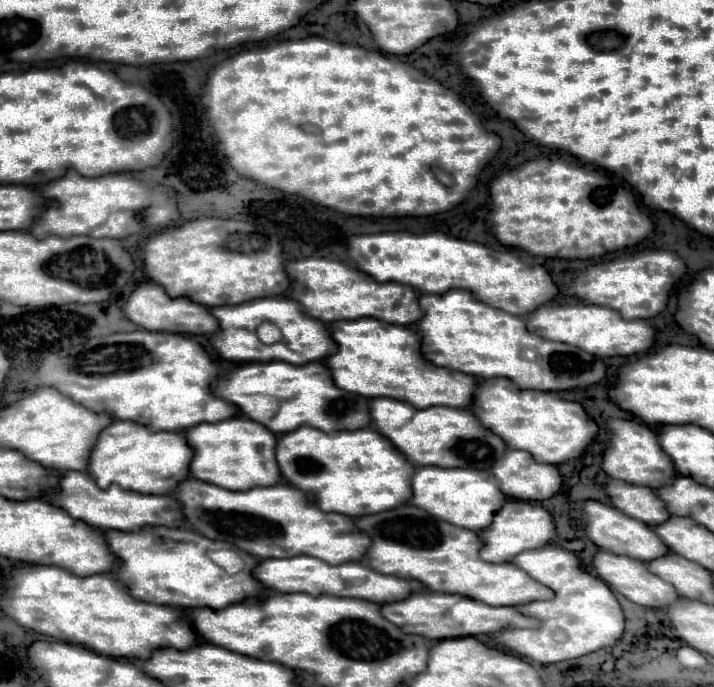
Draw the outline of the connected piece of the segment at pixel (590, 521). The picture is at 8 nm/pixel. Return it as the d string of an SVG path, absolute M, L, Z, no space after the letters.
M586 501L582 521L586 523L586 535L604 551L612 551L616 555L626 555L626 557L632 557L632 559L638 559L644 563L652 561L652 559L660 559L670 553L666 543L652 531L650 525L624 515L616 507L608 507L598 501Z

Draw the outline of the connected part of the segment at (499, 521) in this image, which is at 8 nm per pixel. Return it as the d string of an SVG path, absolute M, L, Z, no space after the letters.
M508 499L504 507L494 515L492 525L480 531L480 537L486 543L480 555L484 561L490 561L490 563L508 563L522 551L540 549L540 547L550 545L554 541L554 535L556 535L554 519L542 505L536 505L530 501Z

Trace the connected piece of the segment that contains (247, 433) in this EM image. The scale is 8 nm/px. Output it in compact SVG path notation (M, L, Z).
M236 415L232 419L218 421L218 423L200 423L192 429L188 429L186 437L188 437L190 445L194 447L194 459L190 465L194 479L200 479L206 483L216 483L218 487L228 487L232 491L246 491L252 487L272 487L272 483L282 481L280 469L276 467L276 439L278 437L272 431L268 431L264 425L252 421L244 415Z

